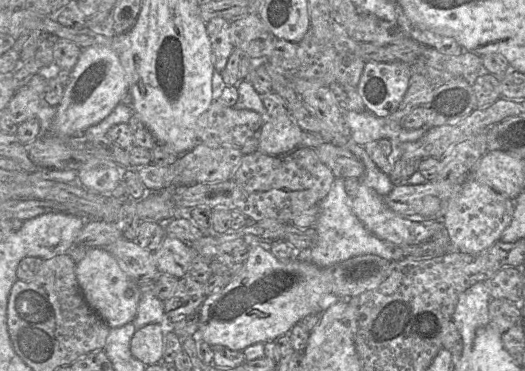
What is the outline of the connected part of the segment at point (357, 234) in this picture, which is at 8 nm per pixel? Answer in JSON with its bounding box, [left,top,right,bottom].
[294,178,404,268]

